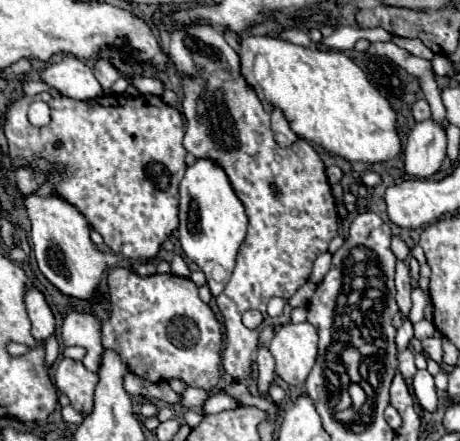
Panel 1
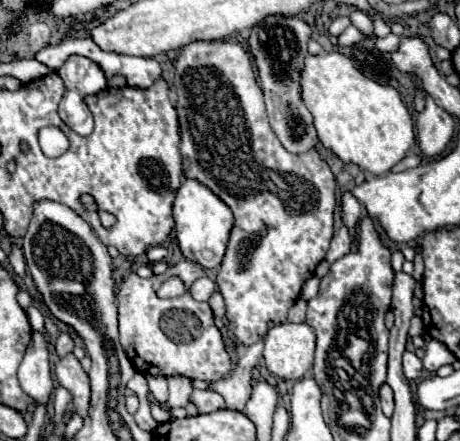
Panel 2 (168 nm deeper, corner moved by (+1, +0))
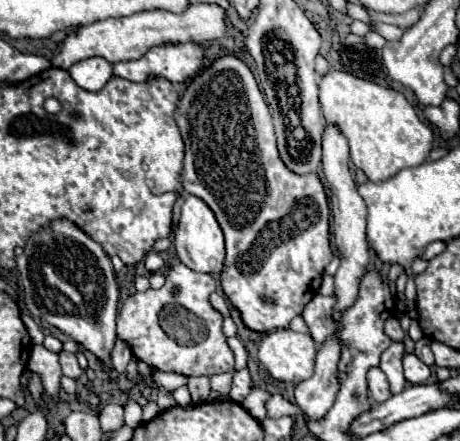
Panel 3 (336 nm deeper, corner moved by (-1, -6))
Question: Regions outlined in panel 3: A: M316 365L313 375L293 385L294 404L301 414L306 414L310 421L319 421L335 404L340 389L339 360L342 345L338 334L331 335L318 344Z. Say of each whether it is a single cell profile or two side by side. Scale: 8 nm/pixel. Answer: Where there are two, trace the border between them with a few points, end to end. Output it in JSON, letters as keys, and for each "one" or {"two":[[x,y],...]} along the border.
{"A":"one"}

